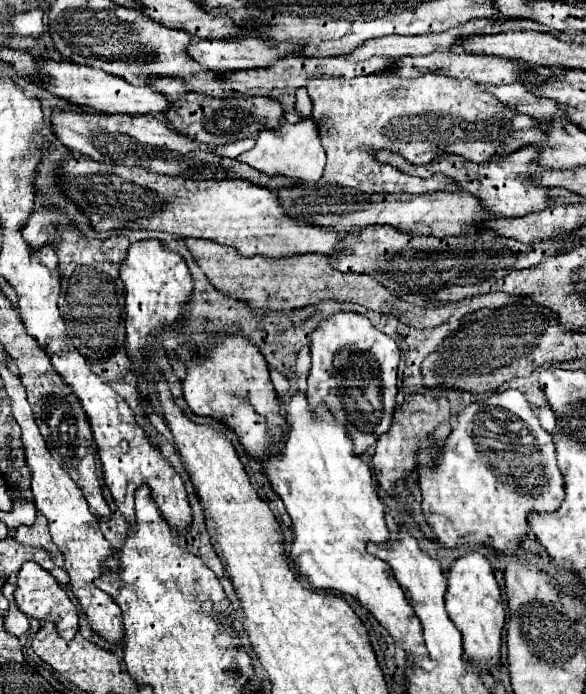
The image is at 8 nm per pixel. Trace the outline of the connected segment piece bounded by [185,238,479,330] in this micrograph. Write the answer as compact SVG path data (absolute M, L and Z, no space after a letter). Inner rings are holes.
M185 238L185 246L193 254L195 262L199 268L205 272L209 278L211 286L231 300L241 300L247 302L251 308L263 310L263 312L291 312L295 308L305 308L305 306L315 306L319 302L327 300L337 300L337 302L355 302L363 304L369 310L381 312L395 316L403 324L411 328L435 328L443 322L449 320L451 314L467 314L479 308L473 308L471 300L449 304L445 302L441 308L435 310L425 310L425 308L415 308L409 302L399 300L393 296L387 288L383 288L379 282L375 282L367 274L353 274L353 272L339 272L329 264L329 256L321 254L297 254L297 256L287 256L287 258L265 258L265 256L253 256L245 258L239 256L233 248L221 246L217 242L209 240L199 240L199 238ZM463 310L463 312L459 312Z

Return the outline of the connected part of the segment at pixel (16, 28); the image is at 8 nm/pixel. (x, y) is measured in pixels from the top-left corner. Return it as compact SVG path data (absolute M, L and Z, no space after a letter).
M33 10L27 14L15 14L11 28L17 36L31 36L31 38L39 38L43 32L43 22L41 22L43 10Z

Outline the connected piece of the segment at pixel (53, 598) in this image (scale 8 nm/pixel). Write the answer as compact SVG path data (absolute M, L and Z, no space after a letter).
M27 562L19 570L19 574L17 574L17 588L15 588L15 604L29 618L53 622L57 626L59 636L65 638L65 640L73 640L73 636L77 634L79 616L77 616L75 604L69 600L67 592L55 582L55 578L47 570L43 570L37 562Z

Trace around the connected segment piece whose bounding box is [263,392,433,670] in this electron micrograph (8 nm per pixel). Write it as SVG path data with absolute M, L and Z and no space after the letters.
M297 392L289 398L287 404L287 418L293 422L287 432L287 442L281 454L271 456L267 462L263 462L263 470L267 478L271 480L273 490L283 500L287 514L293 522L293 544L289 558L293 560L297 572L307 578L307 582L313 588L319 590L337 590L341 594L353 596L363 608L367 608L375 620L391 634L397 646L401 646L407 654L407 660L413 666L433 670L433 662L429 660L427 648L423 644L423 630L419 624L419 618L415 616L411 604L407 602L403 588L393 576L393 570L387 562L379 560L377 556L371 556L367 552L367 544L389 544L389 530L385 526L385 506L379 500L375 488L373 488L373 474L371 468L353 454L351 438L343 424L339 424L325 404L321 404L315 412L309 410L305 394Z

